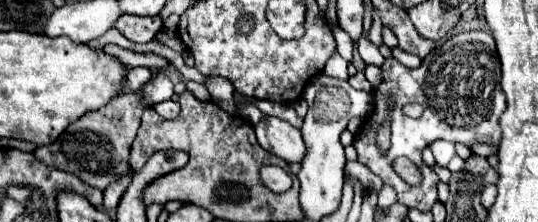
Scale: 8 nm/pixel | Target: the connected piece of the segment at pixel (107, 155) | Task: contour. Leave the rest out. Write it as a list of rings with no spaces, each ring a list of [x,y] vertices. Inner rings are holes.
[[[142,92],[114,96],[106,106],[86,112],[80,120],[70,124],[56,142],[36,148],[36,152],[34,152],[36,158],[52,168],[78,176],[82,182],[86,182],[94,188],[106,190],[106,186],[110,186],[110,182],[118,182],[118,178],[122,178],[130,172],[130,160],[128,160],[130,146],[136,138],[142,112],[148,108],[142,102],[142,98],[144,98]],[[96,136],[104,138],[104,142],[108,142],[110,146],[98,146]]]

